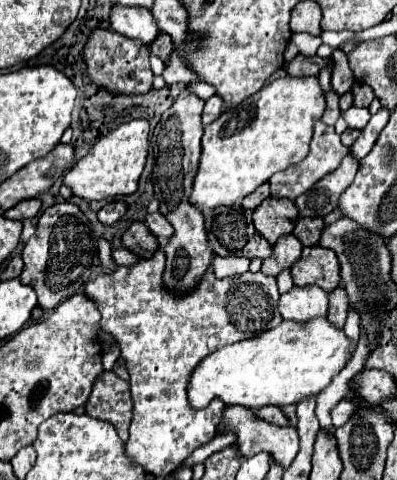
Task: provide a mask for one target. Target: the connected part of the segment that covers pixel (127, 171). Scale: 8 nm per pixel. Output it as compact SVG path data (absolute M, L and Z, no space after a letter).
M133 119L129 123L119 125L117 129L109 131L101 137L91 151L81 157L67 173L63 183L71 187L73 195L93 201L93 199L107 199L115 195L129 195L137 191L139 177L145 169L149 151L149 123L145 119Z

